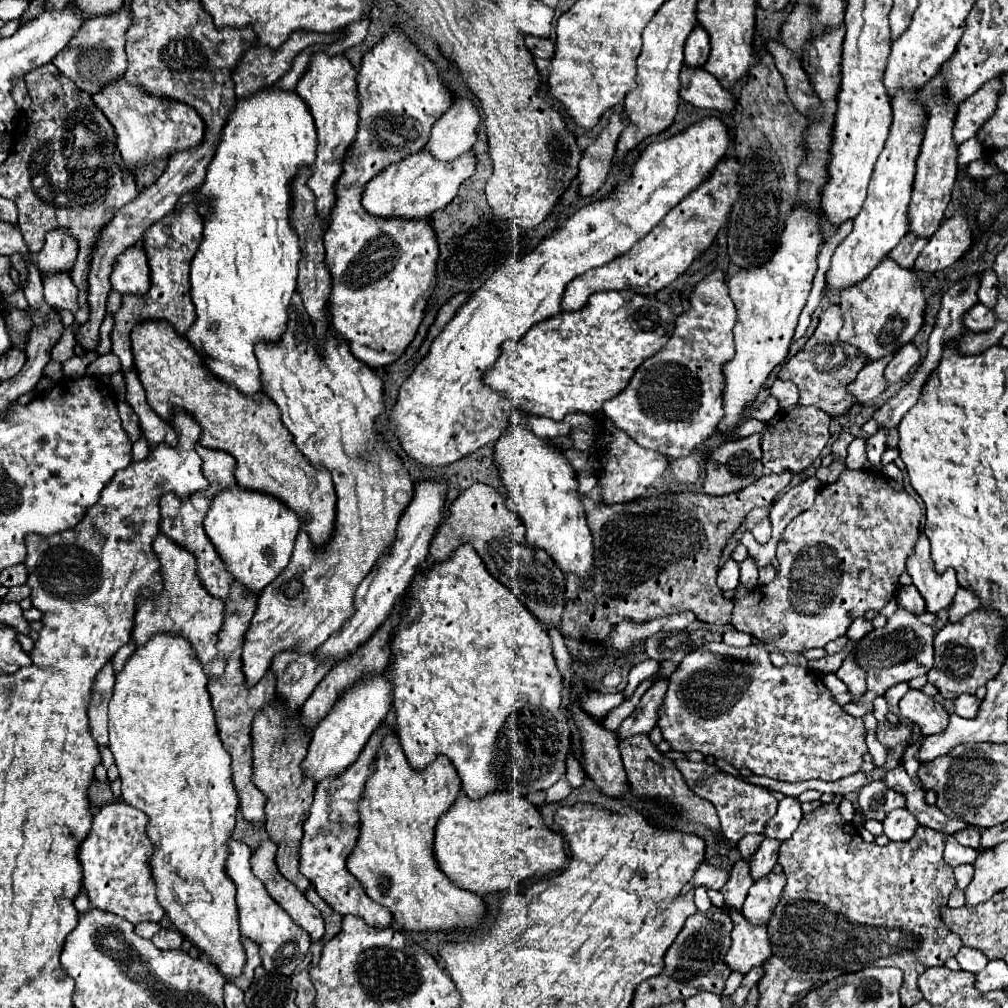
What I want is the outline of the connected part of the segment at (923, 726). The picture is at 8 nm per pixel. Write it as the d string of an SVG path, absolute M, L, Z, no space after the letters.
M909 688L909 692L901 698L899 712L905 720L913 722L921 730L921 736L937 734L945 730L949 722L947 710L935 698L929 698L915 688Z

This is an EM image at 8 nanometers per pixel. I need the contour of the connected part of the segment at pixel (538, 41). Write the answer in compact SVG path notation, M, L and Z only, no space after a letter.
M525 36L525 44L529 48L529 52L533 56L539 56L539 58L551 58L553 56L553 42L549 38L533 38L533 36Z

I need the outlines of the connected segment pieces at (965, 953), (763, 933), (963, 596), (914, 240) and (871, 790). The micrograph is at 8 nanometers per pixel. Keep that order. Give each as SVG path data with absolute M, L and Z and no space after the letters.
M961 948L959 952L957 952L957 962L961 964L961 970L967 970L967 972L973 972L973 974L977 974L977 972L981 972L985 966L987 966L987 958L985 958L985 954L981 954L981 950L975 950L975 948Z
M741 910L729 912L735 928L731 932L733 944L725 956L725 964L731 966L731 970L739 970L747 974L751 968L761 966L769 956L769 930L765 926L753 926L749 920L745 920Z
M959 588L955 594L955 600L949 608L949 622L957 622L957 620L965 618L965 614L977 610L979 606L981 606L981 600L977 598L977 594L973 594L971 590Z
M909 232L887 256L893 258L897 264L901 264L901 268L913 268L913 262L925 244L927 244L927 238L917 238L915 234Z
M869 782L859 792L859 808L865 818L883 820L891 810L903 808L905 796L897 790L889 790L883 782Z

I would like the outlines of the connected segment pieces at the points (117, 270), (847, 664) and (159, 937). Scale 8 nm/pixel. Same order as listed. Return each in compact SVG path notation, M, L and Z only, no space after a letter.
M129 246L125 254L119 254L111 272L111 286L119 294L145 294L149 290L149 266L147 266L145 252L139 246Z
M851 650L847 654L847 658L843 660L841 668L835 672L847 686L849 686L849 692L853 696L859 696L863 694L867 688L865 688L865 672L857 666L857 660L855 660L855 650Z
M161 928L153 938L151 942L161 948L161 950L171 950L171 948L179 948L181 942L183 942L183 936L177 932L177 930L171 930L171 928Z

